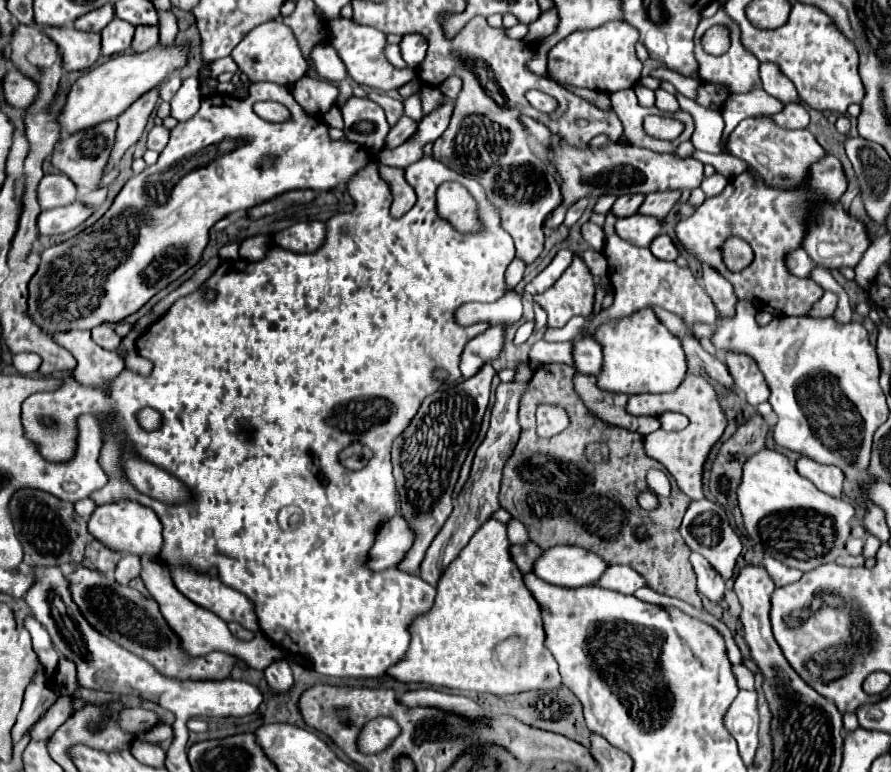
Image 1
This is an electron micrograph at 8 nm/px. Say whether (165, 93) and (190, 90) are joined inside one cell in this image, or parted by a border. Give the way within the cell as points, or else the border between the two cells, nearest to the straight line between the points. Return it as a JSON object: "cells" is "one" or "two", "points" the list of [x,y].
{"cells":"two","points":[[170,103],[174,99],[174,96],[178,93],[180,86],[182,86],[183,79]]}

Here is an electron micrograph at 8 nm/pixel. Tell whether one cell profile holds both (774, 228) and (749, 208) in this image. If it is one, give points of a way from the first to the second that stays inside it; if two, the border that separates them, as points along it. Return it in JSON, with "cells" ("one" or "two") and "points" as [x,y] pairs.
{"cells":"one","points":[[766,217]]}

